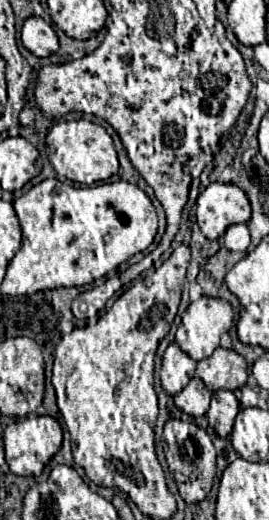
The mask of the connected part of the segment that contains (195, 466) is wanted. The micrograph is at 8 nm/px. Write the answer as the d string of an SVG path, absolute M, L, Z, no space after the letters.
M170 419L164 425L162 447L168 461L168 469L176 481L180 497L186 503L200 503L212 489L212 481L216 477L216 449L208 437L208 433L194 423L184 423Z

